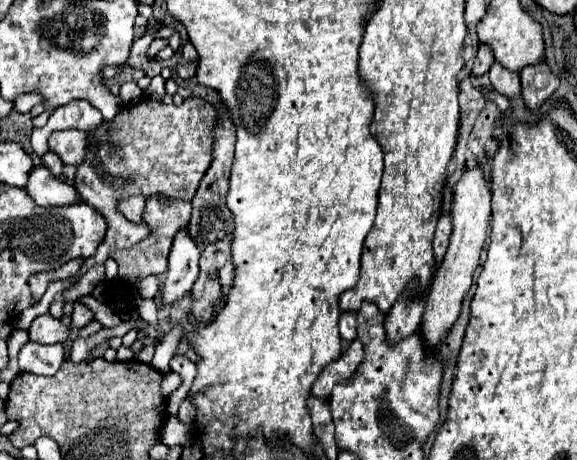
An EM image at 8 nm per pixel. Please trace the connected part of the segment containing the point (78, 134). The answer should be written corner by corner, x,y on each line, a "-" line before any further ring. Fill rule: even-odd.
61,130
49,136
49,148
65,162
75,166
83,160
83,152
87,148
87,132
81,130

